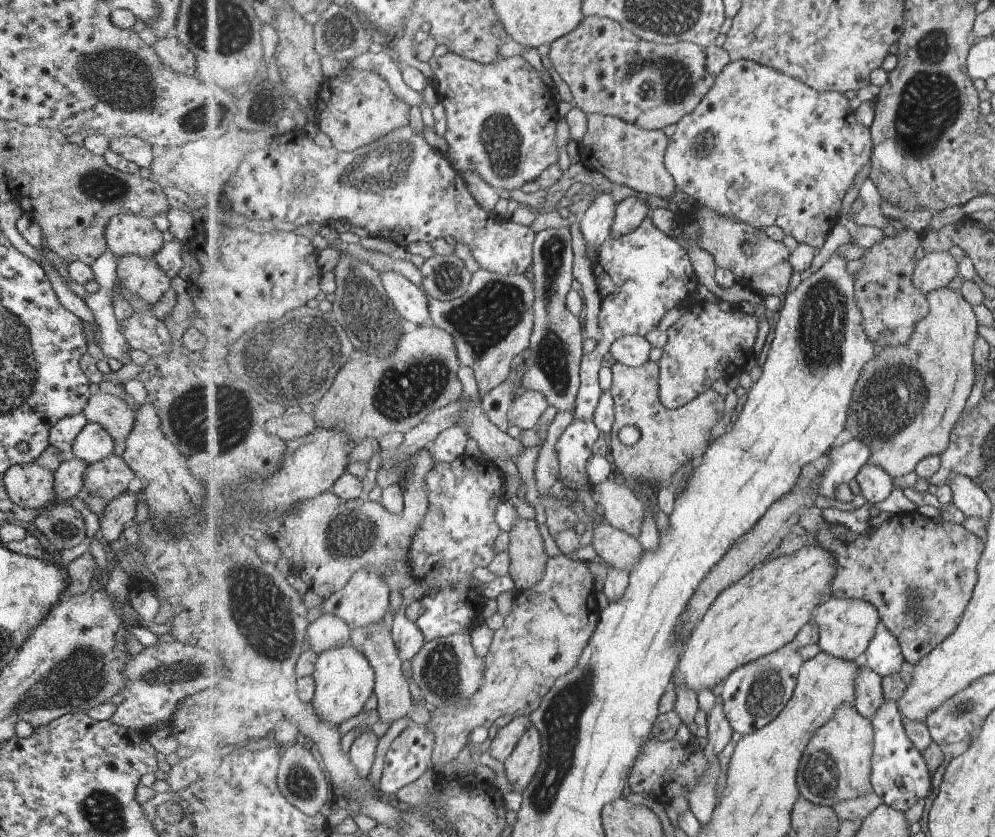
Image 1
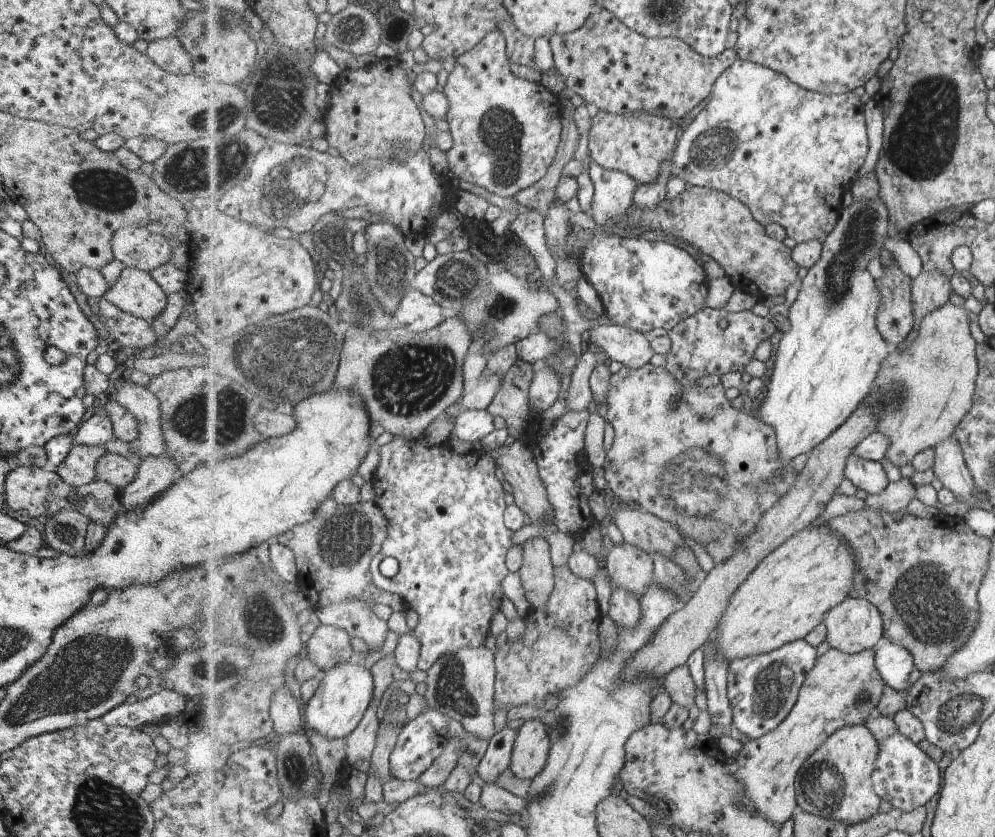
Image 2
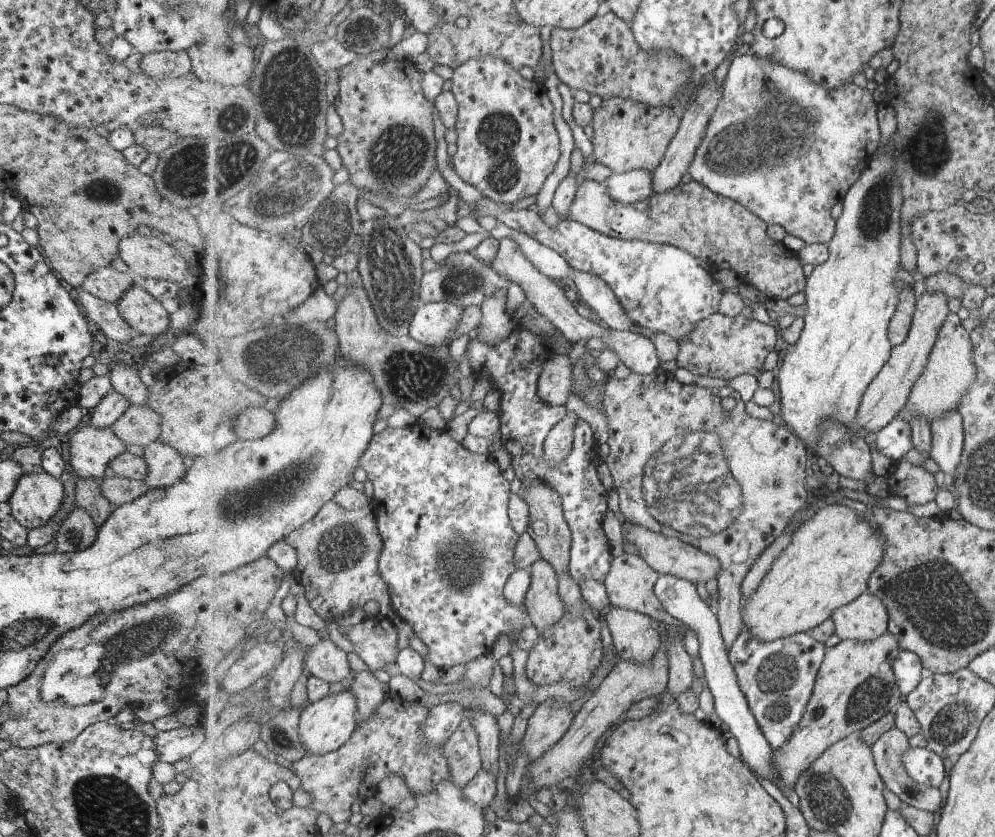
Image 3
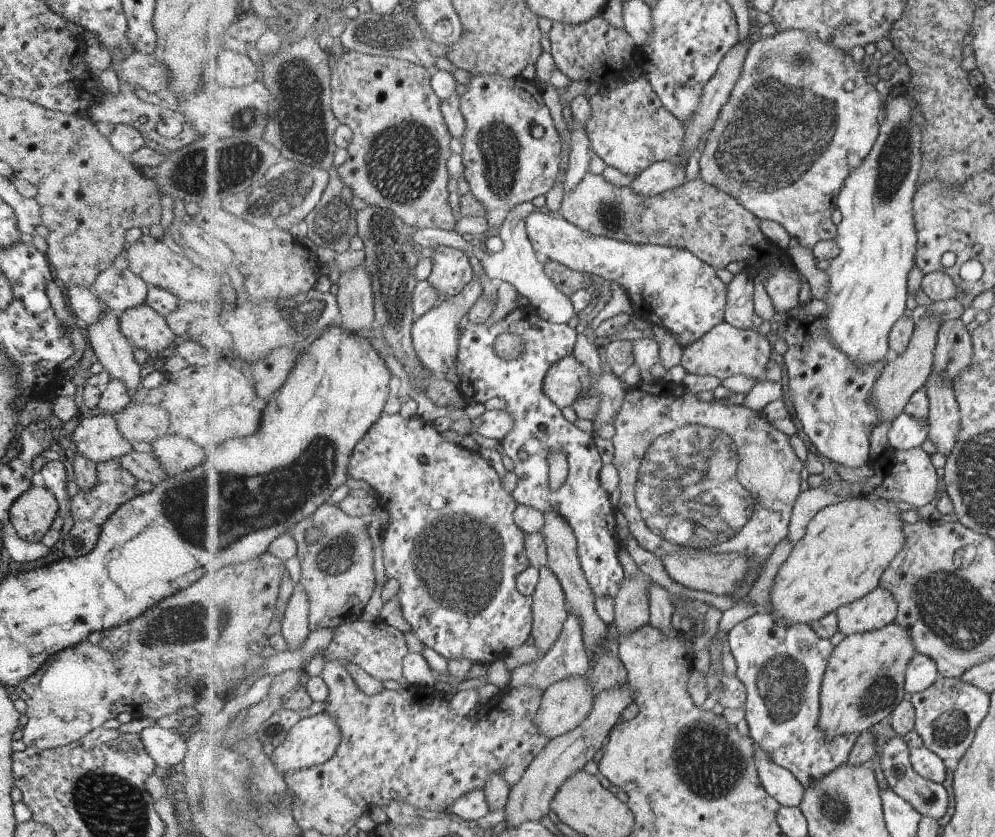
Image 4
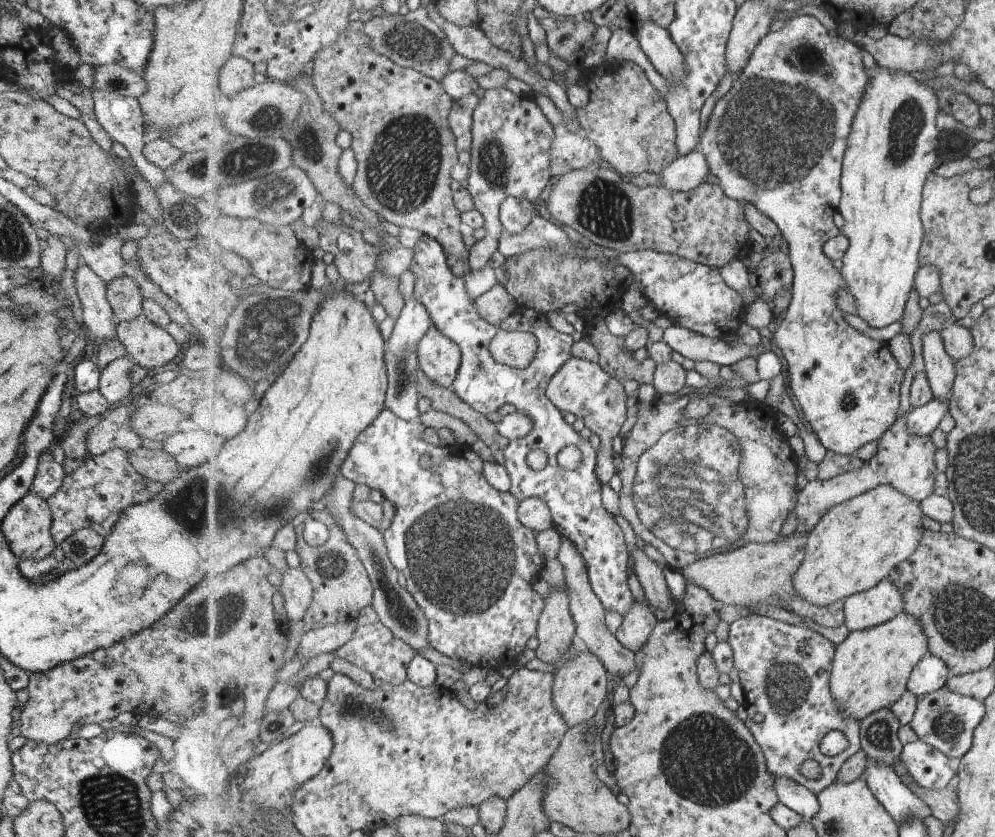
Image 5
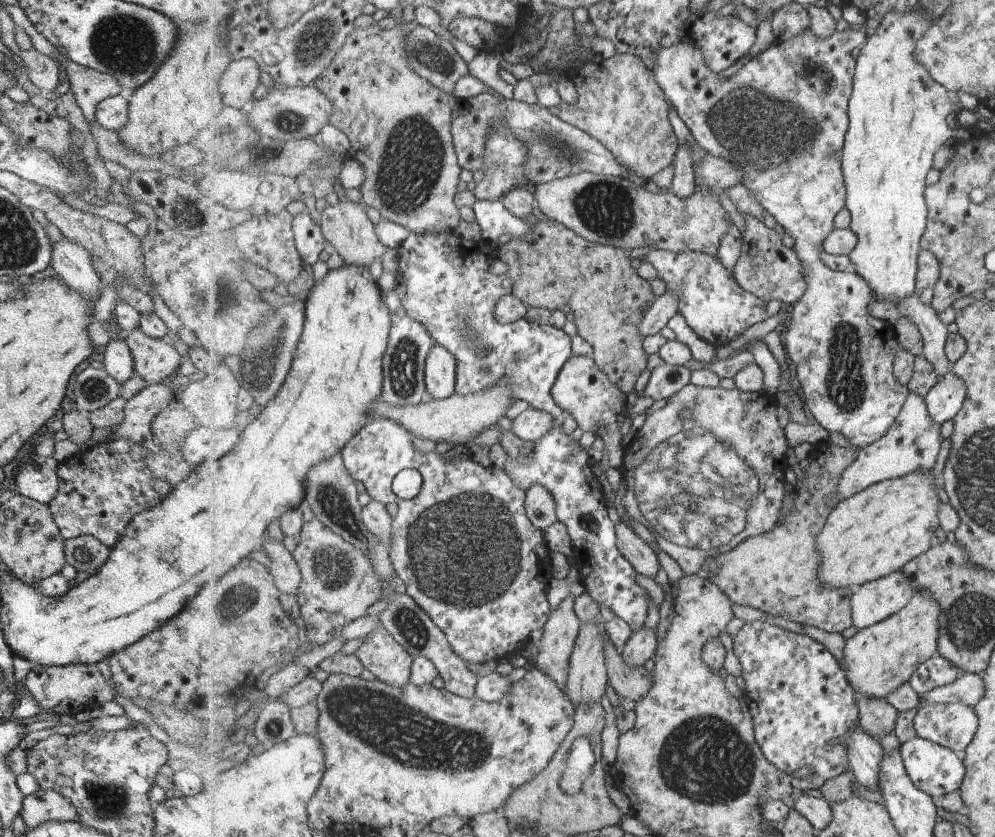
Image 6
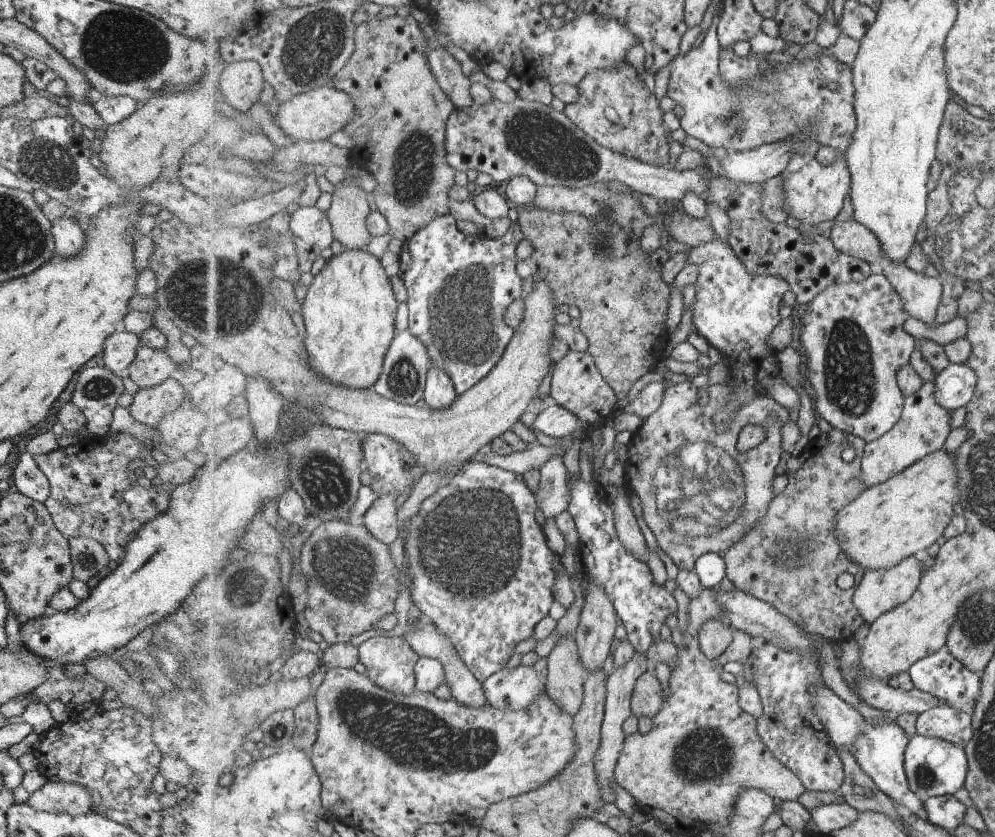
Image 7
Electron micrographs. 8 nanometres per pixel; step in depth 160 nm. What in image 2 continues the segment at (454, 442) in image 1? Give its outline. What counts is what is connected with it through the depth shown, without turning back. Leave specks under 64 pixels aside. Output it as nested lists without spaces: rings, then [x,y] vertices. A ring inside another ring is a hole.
[[[467,409],[455,418],[451,436],[468,442],[481,442],[494,431],[493,417],[485,409]]]

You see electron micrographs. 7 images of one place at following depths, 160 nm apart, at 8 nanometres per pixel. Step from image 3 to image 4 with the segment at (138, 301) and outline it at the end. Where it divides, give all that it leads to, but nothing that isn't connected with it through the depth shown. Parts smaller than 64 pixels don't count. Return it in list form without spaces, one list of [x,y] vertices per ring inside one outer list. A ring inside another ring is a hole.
[[[145,304],[124,310],[117,317],[121,334],[133,342],[133,347],[148,353],[162,352],[177,340],[166,320]]]

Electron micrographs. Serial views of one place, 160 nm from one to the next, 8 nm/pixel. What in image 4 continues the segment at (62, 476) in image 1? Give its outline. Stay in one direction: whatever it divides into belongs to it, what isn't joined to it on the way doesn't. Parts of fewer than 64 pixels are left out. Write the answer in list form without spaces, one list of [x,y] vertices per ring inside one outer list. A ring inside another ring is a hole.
[[[99,414],[84,418],[73,431],[75,454],[92,460],[94,464],[118,459],[131,452],[131,443],[117,430],[111,414]]]

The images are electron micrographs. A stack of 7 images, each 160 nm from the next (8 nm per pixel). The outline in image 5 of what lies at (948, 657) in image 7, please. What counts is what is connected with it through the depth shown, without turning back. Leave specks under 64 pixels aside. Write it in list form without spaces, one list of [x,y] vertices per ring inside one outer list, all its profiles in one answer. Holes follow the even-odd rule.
[[[928,653],[912,673],[908,691],[918,698],[943,689],[950,680],[950,668],[937,656]]]

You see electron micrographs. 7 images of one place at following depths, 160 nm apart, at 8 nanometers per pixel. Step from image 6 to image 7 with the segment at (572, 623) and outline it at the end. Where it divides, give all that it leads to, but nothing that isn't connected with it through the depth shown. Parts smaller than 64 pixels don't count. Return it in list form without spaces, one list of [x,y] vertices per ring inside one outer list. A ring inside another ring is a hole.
[[[563,637],[547,657],[546,692],[557,706],[577,715],[585,698],[586,666],[582,663],[577,641]]]

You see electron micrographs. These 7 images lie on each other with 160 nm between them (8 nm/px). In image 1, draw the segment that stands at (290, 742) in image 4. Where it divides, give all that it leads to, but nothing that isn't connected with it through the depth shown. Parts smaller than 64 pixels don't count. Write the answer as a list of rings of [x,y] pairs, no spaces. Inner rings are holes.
[[[353,643],[341,649],[325,651],[319,656],[314,672],[317,687],[311,704],[323,723],[338,728],[343,722],[363,712],[365,704],[369,702],[373,692],[375,693],[376,672],[374,665],[363,653],[354,648]]]

